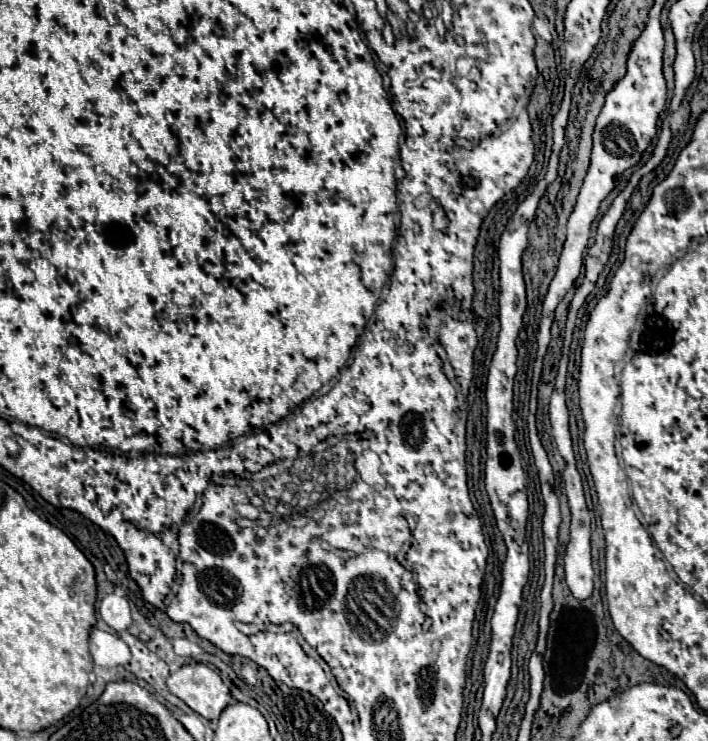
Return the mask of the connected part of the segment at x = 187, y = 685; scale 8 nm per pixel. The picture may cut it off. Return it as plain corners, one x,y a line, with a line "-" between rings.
185,664
167,678
169,690
207,720
217,720
231,702
231,692
215,670
205,664

